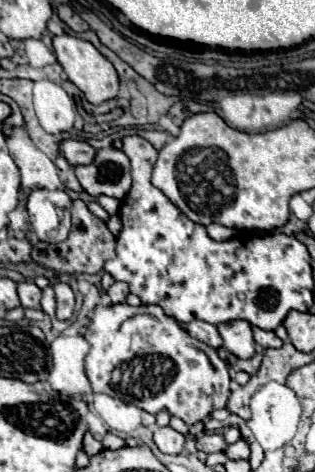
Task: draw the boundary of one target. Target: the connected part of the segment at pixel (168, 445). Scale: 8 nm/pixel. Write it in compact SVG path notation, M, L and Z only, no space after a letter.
M155 426L153 440L163 454L179 454L183 450L183 444L185 444L185 436L175 432L171 426L165 426L165 428Z

